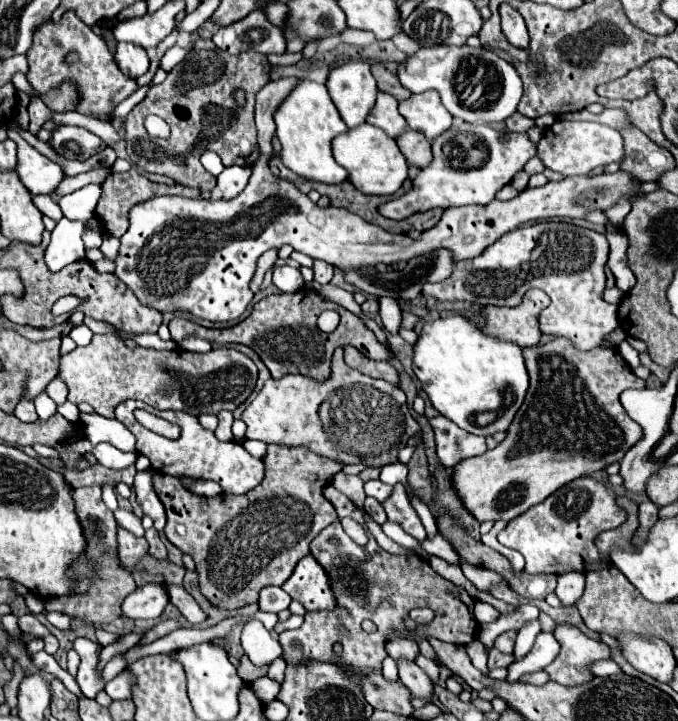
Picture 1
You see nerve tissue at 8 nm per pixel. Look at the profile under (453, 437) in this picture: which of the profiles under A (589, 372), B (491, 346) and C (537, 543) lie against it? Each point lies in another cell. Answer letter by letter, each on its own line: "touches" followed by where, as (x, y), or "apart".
A: touches (470, 457)
B: touches (461, 427)
C: apart

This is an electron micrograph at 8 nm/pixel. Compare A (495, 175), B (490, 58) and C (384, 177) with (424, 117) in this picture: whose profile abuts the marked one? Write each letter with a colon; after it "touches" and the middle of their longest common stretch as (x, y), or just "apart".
A: touches (442, 133)
B: touches (440, 100)
C: apart

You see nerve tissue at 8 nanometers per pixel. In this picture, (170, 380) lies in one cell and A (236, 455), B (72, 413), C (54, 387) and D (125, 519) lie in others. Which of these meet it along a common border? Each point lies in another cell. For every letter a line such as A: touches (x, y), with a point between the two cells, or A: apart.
A: touches (153, 407)
B: touches (72, 401)
C: touches (65, 385)
D: apart

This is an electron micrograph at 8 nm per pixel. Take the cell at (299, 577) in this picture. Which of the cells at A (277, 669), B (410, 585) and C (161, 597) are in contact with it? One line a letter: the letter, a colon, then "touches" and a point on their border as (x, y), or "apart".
A: apart
B: touches (331, 586)
C: apart

